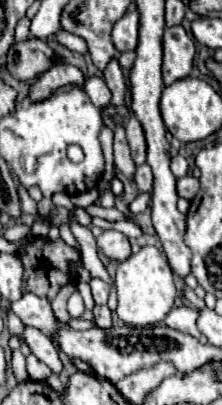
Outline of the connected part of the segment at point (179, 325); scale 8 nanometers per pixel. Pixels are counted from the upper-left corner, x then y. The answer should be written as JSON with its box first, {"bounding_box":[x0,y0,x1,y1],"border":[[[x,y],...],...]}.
{"bounding_box":[164,306,200,338],"border":[[[174,306],[166,318],[164,318],[164,324],[168,328],[174,328],[178,332],[184,332],[184,334],[190,334],[194,338],[200,338],[200,332],[196,328],[196,320],[198,320],[198,312],[190,306]]]}

